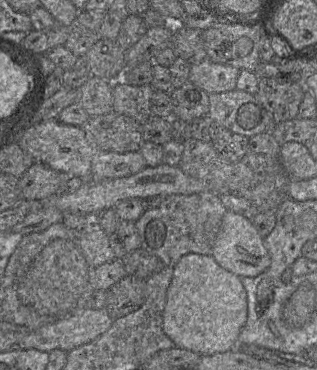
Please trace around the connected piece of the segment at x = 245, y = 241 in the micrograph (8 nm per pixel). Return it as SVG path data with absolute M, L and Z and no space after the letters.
M230 210L223 217L212 256L222 268L239 277L257 277L271 264L271 257L265 247L264 238L259 234L253 222Z

